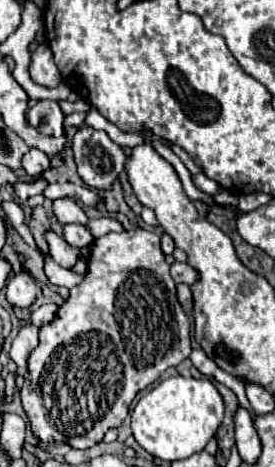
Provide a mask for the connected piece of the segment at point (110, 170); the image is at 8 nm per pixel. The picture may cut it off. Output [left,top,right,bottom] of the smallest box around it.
[72,124,126,188]

